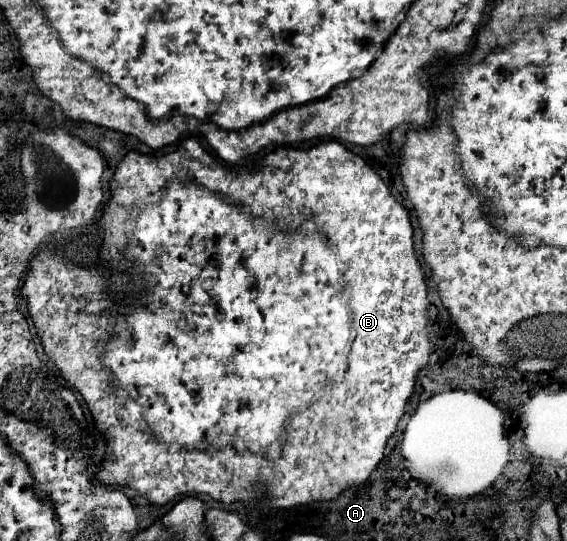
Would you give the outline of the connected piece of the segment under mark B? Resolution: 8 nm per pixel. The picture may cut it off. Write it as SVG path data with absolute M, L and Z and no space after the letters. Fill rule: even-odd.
M191 136L191 137L189 137L189 139L184 139L184 140L183 140L183 142L181 142L181 144L179 144L179 147L178 147L178 148L177 148L177 150L175 150L175 151L174 151L174 152L171 152L171 154L167 154L167 156L156 156L156 155L154 155L154 154L153 154L153 155L152 155L152 154L139 154L139 152L129 152L129 154L126 154L126 155L125 155L125 158L123 158L123 160L121 160L121 162L119 162L119 166L117 166L117 170L115 170L115 174L113 174L113 178L111 178L111 194L113 194L113 196L111 196L111 200L109 200L109 204L107 204L107 208L105 208L105 216L103 216L103 218L100 218L100 219L99 219L99 220L98 220L98 227L99 227L99 230L100 230L100 241L99 241L99 246L101 246L101 247L98 247L98 249L97 249L97 250L98 250L98 252L97 252L97 257L96 257L96 262L95 262L95 263L96 263L96 264L95 264L95 267L90 267L90 266L94 266L94 265L89 265L89 264L82 264L82 263L79 263L79 262L76 262L76 261L73 261L73 260L71 260L71 259L69 259L69 258L67 258L67 257L66 257L66 256L65 256L65 254L64 254L64 251L65 251L65 250L64 250L64 249L65 249L65 247L66 247L66 246L67 246L67 245L68 245L68 244L69 244L69 243L70 243L70 241L69 241L69 240L68 240L68 239L63 239L63 240L60 240L60 241L57 241L57 242L52 242L52 243L49 243L49 244L47 244L47 245L46 245L46 246L45 246L45 247L43 247L43 250L41 250L41 252L38 252L38 253L37 253L37 255L36 255L36 256L35 256L35 257L34 257L34 258L33 258L33 260L31 260L31 272L29 272L29 276L27 276L27 280L25 280L25 286L23 286L23 298L25 298L25 300L27 300L27 302L29 302L29 314L31 314L31 318L33 318L33 324L35 324L35 328L37 328L37 336L39 336L39 338L41 338L41 344L43 344L43 350L45 350L45 354L47 354L47 356L49 356L49 358L51 358L51 360L53 360L53 362L55 362L55 366L57 366L57 368L59 368L59 370L61 370L61 376L63 376L63 378L65 378L65 380L67 380L67 382L71 382L71 386L73 386L73 388L75 388L75 390L79 390L79 394L81 394L81 396L83 396L83 400L85 400L85 402L87 402L87 406L89 406L89 410L91 410L91 414L93 414L93 420L95 420L95 426L97 426L97 430L101 430L101 432L103 432L103 434L105 434L105 436L107 436L107 456L105 456L105 460L103 460L103 464L101 464L101 466L99 466L99 470L97 470L97 474L95 474L95 476L97 476L97 480L99 480L99 482L101 482L101 484L119 484L119 486L129 486L129 488L135 488L135 490L137 490L137 492L139 492L139 494L143 494L143 496L145 496L145 498L147 498L147 500L149 500L149 502L151 502L151 504L157 504L157 506L163 506L163 504L167 504L167 502L169 502L169 500L171 500L171 498L175 498L175 496L177 496L177 494L211 494L211 496L213 496L213 498L215 498L215 500L221 500L221 502L225 502L225 504L231 504L231 502L235 502L235 500L241 500L241 502L245 502L245 504L247 504L247 506L253 506L253 500L255 500L255 498L259 498L259 496L261 496L261 492L263 492L263 488L265 488L265 490L269 490L269 504L267 504L267 506L265 506L265 512L269 512L269 510L277 510L277 508L291 508L291 506L297 506L297 504L309 504L309 502L317 502L317 500L333 500L333 498L337 498L337 496L339 496L339 494L341 494L341 492L343 492L343 490L345 490L345 488L349 488L349 486L355 486L355 484L363 484L363 482L365 482L365 480L367 480L367 478L369 478L369 474L371 474L371 472L373 472L373 470L375 470L375 468L377 468L377 464L379 464L379 462L381 462L381 458L383 458L383 450L385 450L385 442L387 442L387 438L389 438L389 436L391 436L391 434L393 434L393 432L395 432L395 426L397 426L397 422L399 422L399 418L401 418L401 416L403 416L403 412L405 412L405 404L407 404L407 400L409 400L409 398L411 398L411 394L413 394L413 384L415 384L415 380L417 380L417 374L419 374L419 370L421 370L421 368L425 368L425 364L427 364L427 360L429 360L429 336L427 336L427 306L429 306L429 302L427 302L427 286L425 286L425 276L423 276L423 270L421 270L421 264L419 264L419 262L417 262L417 258L415 258L415 252L413 252L413 228L411 228L411 222L409 222L409 212L407 212L407 210L405 210L405 208L403 208L403 206L401 206L401 204L399 204L399 202L395 202L395 198L393 198L393 196L391 196L391 194L389 194L389 188L387 188L387 186L385 186L385 184L383 184L383 180L381 180L381 178L379 178L379 176L377 176L377 174L375 174L375 170L373 170L373 168L371 168L371 166L369 166L369 164L367 164L367 162L365 162L365 160L363 160L363 158L359 158L359 156L357 156L357 154L353 154L353 152L349 152L349 150L347 150L347 148L345 148L345 146L343 146L343 144L339 144L339 142L335 142L335 140L329 140L329 142L319 142L319 144L315 144L315 146L311 146L311 148L307 148L307 150L295 150L295 148L275 148L275 150L273 150L273 152L269 152L269 154L267 154L267 156L265 156L265 158L263 158L263 162L259 162L259 166L257 166L257 170L255 170L255 172L249 172L249 170L241 170L241 172L235 172L235 170L231 170L231 168L229 168L229 166L225 166L225 163L224 163L224 162L223 162L223 161L222 161L222 160L219 160L219 158L218 158L218 161L217 161L217 158L216 158L216 157L215 157L215 156L214 156L214 155L213 155L213 154L211 154L211 153L209 153L209 151L208 151L208 150L205 150L205 148L203 148L203 144L201 144L201 140L199 140L199 138L197 138L197 136ZM303 222L305 222L305 230L303 230L303 232L293 232L293 230L299 230L299 228L301 228L301 224L303 224ZM112 270L114 270L114 272L115 272L115 273L116 273L116 274L119 274L119 275L122 275L122 277L123 277L123 279L122 279L122 288L120 288L120 289L119 289L119 290L114 290L114 293L118 293L118 294L124 294L124 293L123 293L123 292L122 292L122 291L124 291L124 288L125 288L125 290L126 290L126 292L125 292L125 294L124 294L124 295L118 295L118 298L117 298L117 296L115 296L115 297L114 297L114 296L113 296L113 295L111 295L111 293L109 293L109 291L108 291L108 287L109 287L109 285L110 285L110 278L111 278L111 277L112 277L112 276L113 276L113 273L112 273Z

